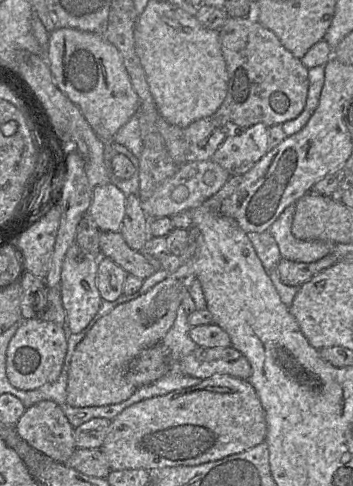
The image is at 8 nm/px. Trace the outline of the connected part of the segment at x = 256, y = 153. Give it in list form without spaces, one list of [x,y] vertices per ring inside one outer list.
[[[257,123],[243,131],[228,132],[212,160],[231,176],[243,175],[268,151],[268,127]]]

